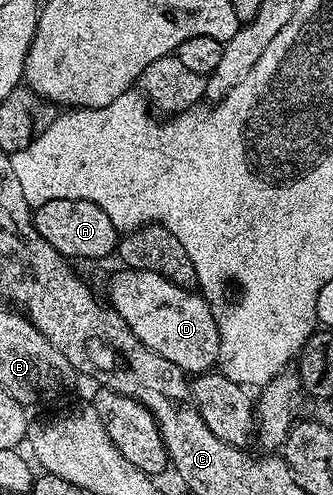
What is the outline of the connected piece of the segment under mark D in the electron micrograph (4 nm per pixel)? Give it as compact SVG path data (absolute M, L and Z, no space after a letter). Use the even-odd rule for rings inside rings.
M120 270L109 283L109 299L117 310L116 318L127 324L147 349L155 349L155 353L179 365L181 371L212 372L220 356L221 334L205 296L167 281L159 273Z

